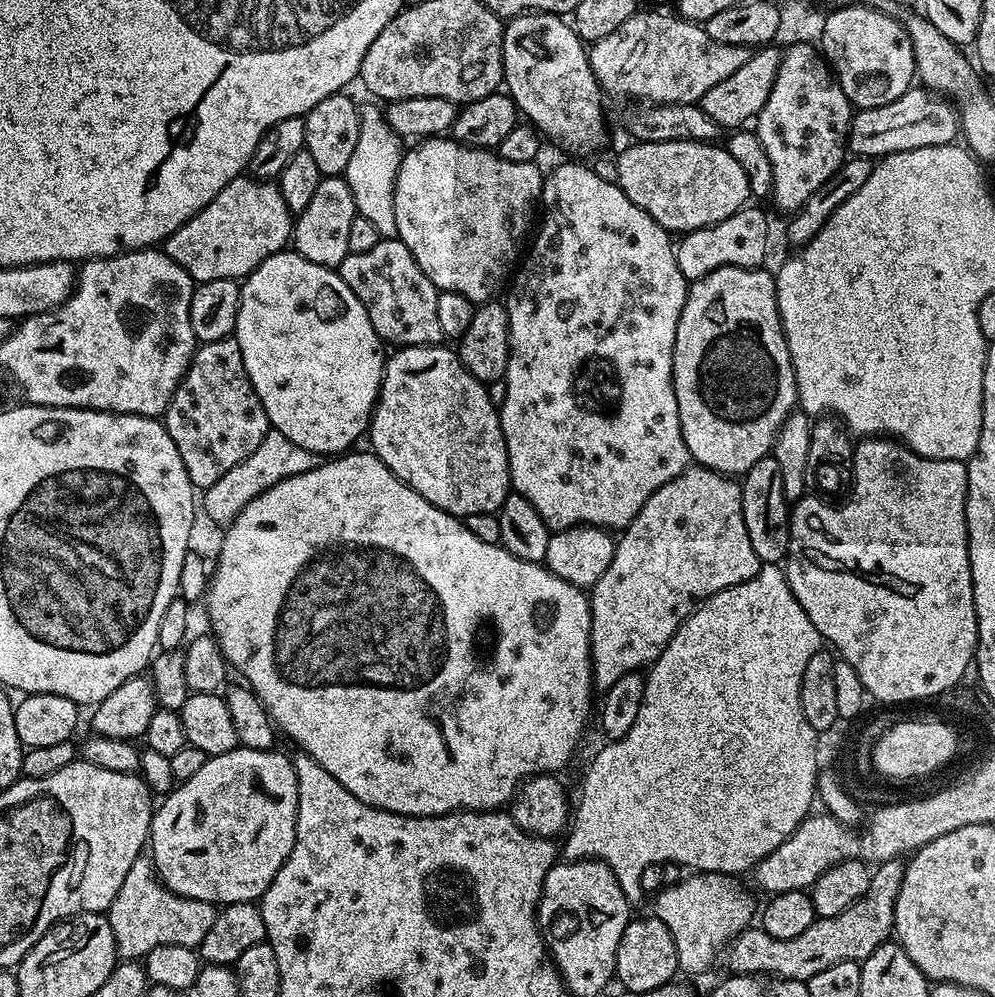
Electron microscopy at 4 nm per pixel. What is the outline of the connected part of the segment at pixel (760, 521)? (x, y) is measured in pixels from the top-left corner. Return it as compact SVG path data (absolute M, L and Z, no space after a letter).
M771 454L763 456L742 477L742 518L746 518L746 534L750 534L750 546L754 546L754 554L758 554L761 565L780 564L787 557L790 542L789 515L790 501L786 498L786 490L782 490L782 469Z

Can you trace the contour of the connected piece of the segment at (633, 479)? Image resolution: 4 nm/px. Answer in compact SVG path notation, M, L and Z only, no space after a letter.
M560 164L552 173L544 176L544 187L540 190L539 198L539 203L544 204L544 213L541 216L539 213L538 216L540 229L537 230L536 237L535 232L531 237L532 249L529 252L527 249L522 263L515 269L512 289L508 292L508 300L506 299L510 350L503 378L506 382L506 402L502 402L499 408L499 416L508 451L511 491L526 498L526 502L530 502L530 506L534 506L534 510L542 514L549 530L577 528L579 524L623 530L638 514L638 510L642 510L646 498L650 498L654 490L678 478L678 474L682 474L690 464L672 385L674 338L690 281L682 274L676 261L673 237L665 228L658 226L658 222L654 222L654 218L650 218L650 214L646 214L642 206L634 206L634 202L630 202L630 198L626 198L626 194L620 189L619 183L609 180L591 172L584 164Z

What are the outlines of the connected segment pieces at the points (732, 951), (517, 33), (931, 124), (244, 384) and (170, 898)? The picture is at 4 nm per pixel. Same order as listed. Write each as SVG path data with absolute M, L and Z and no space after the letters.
M903 859L882 860L875 865L870 887L854 906L842 910L842 914L822 916L798 938L770 938L763 927L747 927L727 949L728 964L736 974L763 974L781 976L784 980L808 981L814 974L834 966L834 962L863 962L874 950L890 940L896 923L894 910L898 902L898 890L902 890L904 877Z
M530 12L511 17L503 25L503 87L515 102L519 115L531 124L541 137L553 140L572 152L596 152L604 144L604 102L602 89L588 61L588 48L567 19L551 12Z
M913 86L900 98L873 109L859 109L847 134L847 151L856 158L883 158L922 146L951 144L960 132L958 108L953 101L923 87Z
M235 338L200 344L197 347L182 382L176 388L174 398L164 411L162 423L170 438L174 438L178 454L182 454L182 466L186 466L186 474L193 489L203 490L214 486L214 482L218 482L226 470L231 470L238 466L238 462L242 462L242 458L250 458L250 454L254 454L255 448L270 431L270 425L266 410L246 374L242 350Z
M141 854L134 866L130 866L126 882L118 886L118 894L114 894L114 902L110 902L106 915L110 930L114 930L117 957L136 962L150 954L154 946L196 948L206 938L210 926L214 926L217 911L217 905L171 892L156 875L156 865Z

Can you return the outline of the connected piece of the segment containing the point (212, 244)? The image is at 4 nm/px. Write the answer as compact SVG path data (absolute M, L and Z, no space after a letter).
M248 174L234 177L197 216L191 216L181 228L163 241L162 251L178 262L182 270L192 275L193 281L205 284L218 278L239 281L248 276L266 258L285 251L293 239L294 214L289 211L280 193L279 183L257 180Z

